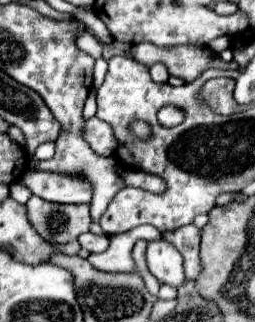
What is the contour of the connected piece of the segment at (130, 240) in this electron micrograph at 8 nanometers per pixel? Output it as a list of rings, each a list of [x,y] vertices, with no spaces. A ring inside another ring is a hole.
[[[141,225],[137,229],[110,236],[109,239],[109,249],[99,253],[99,255],[91,255],[89,263],[99,271],[125,273],[125,271],[133,271],[135,269],[135,263],[131,255],[135,241],[137,239],[161,239],[161,233],[155,231],[155,227]]]

